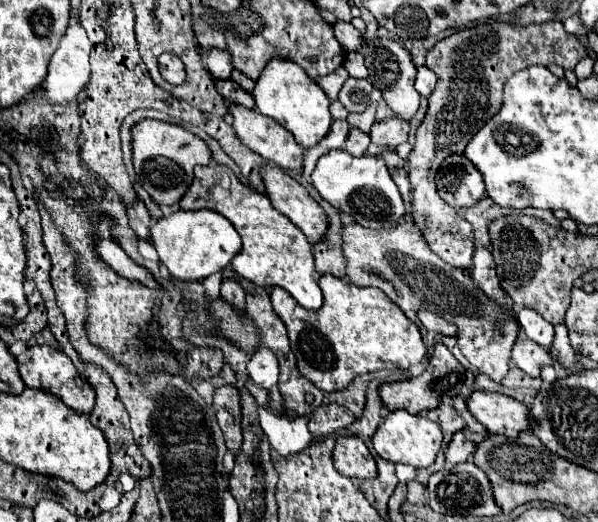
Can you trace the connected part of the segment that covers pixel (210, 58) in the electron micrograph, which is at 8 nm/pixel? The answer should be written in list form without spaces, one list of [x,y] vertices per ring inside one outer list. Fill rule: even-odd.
[[[201,49],[201,59],[205,61],[207,69],[211,71],[213,77],[217,79],[229,79],[233,65],[231,65],[231,55],[223,49]]]

